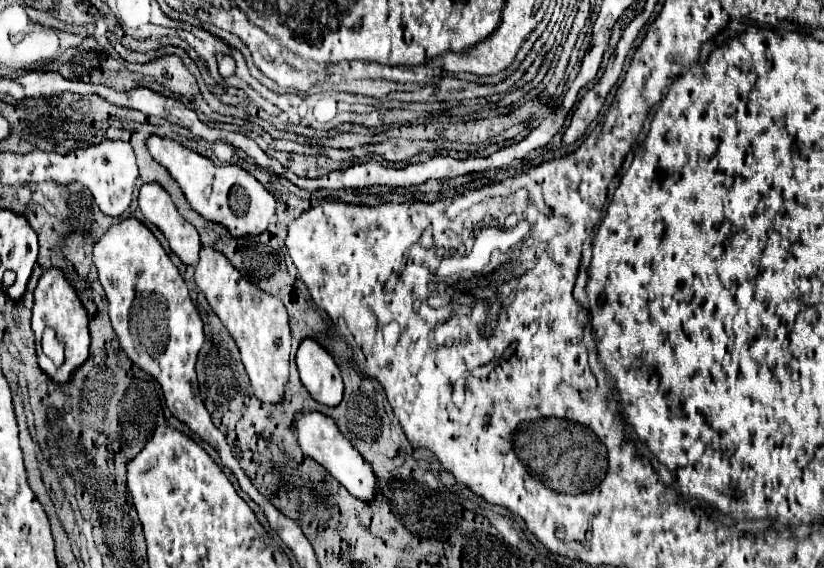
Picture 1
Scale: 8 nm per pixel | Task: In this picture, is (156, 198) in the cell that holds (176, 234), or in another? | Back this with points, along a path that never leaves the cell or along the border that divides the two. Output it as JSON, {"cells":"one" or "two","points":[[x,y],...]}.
{"cells":"one","points":[[165,220]]}

